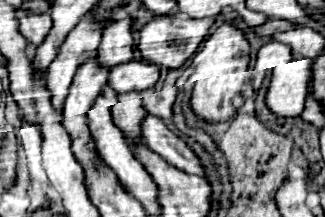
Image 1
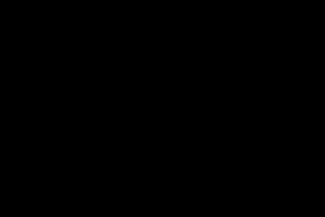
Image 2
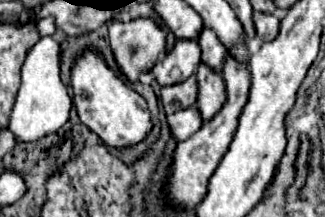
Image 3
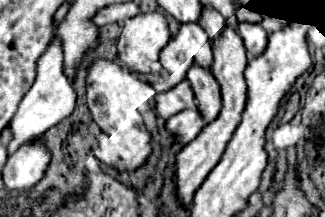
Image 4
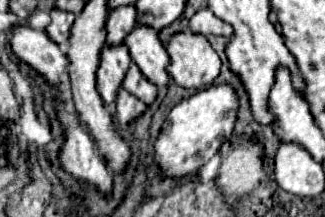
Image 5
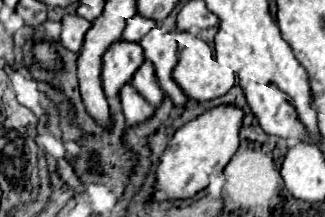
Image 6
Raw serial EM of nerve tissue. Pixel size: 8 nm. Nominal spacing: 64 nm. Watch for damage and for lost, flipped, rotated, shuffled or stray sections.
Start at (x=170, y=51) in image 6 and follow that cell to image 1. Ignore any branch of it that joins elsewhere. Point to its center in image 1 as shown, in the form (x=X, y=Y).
(x=133, y=77)

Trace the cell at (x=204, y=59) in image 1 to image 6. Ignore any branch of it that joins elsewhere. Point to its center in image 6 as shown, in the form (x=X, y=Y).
(x=202, y=148)

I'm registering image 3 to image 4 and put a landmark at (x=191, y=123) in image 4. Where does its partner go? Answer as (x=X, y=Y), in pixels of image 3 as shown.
(x=194, y=115)

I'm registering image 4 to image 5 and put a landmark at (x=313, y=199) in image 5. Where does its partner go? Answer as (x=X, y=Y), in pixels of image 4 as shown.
(x=17, y=190)

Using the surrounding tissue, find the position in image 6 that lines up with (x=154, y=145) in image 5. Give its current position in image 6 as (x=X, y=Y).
(x=166, y=153)

